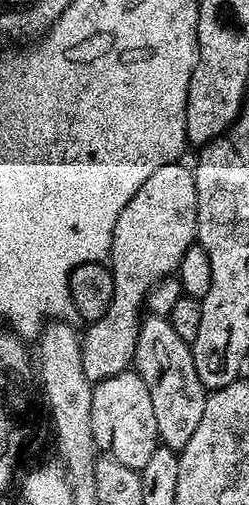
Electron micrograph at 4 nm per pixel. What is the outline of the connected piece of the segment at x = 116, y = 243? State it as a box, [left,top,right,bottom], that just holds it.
[81,161,198,385]

